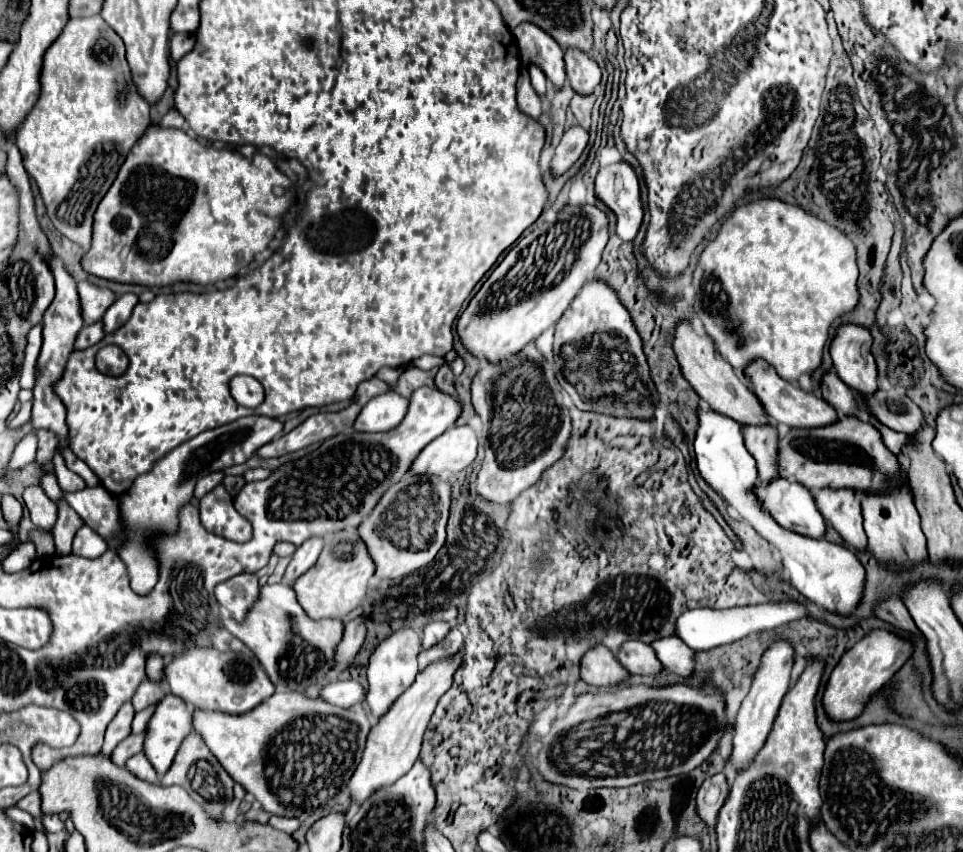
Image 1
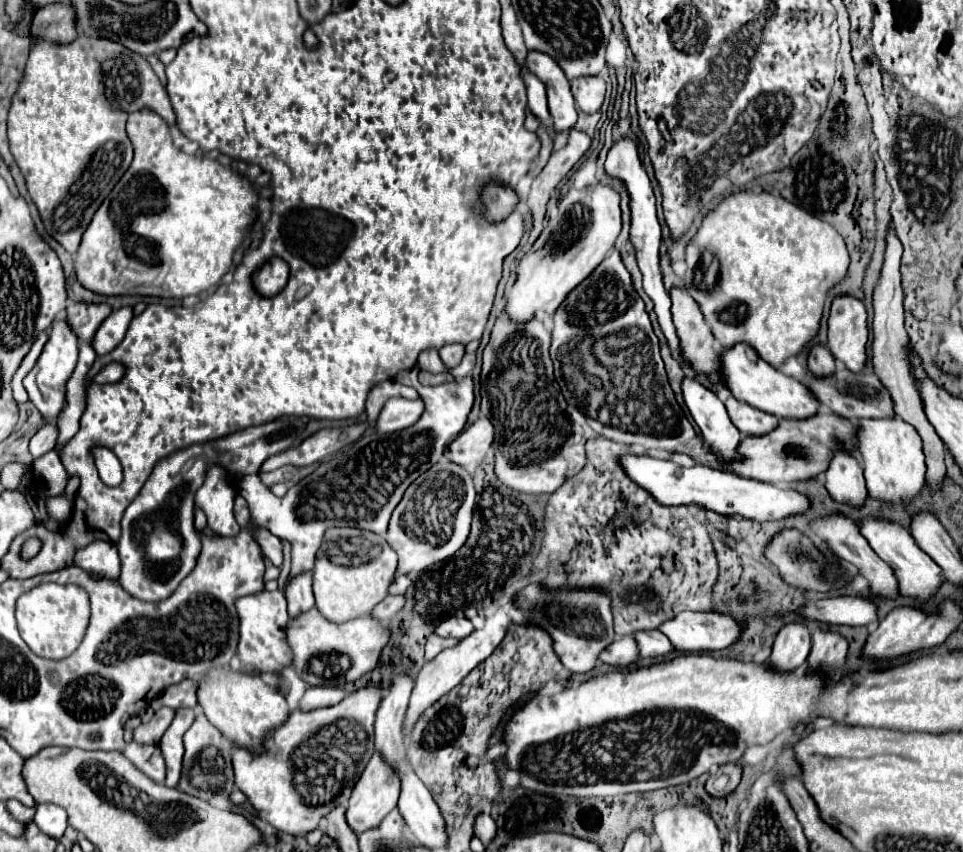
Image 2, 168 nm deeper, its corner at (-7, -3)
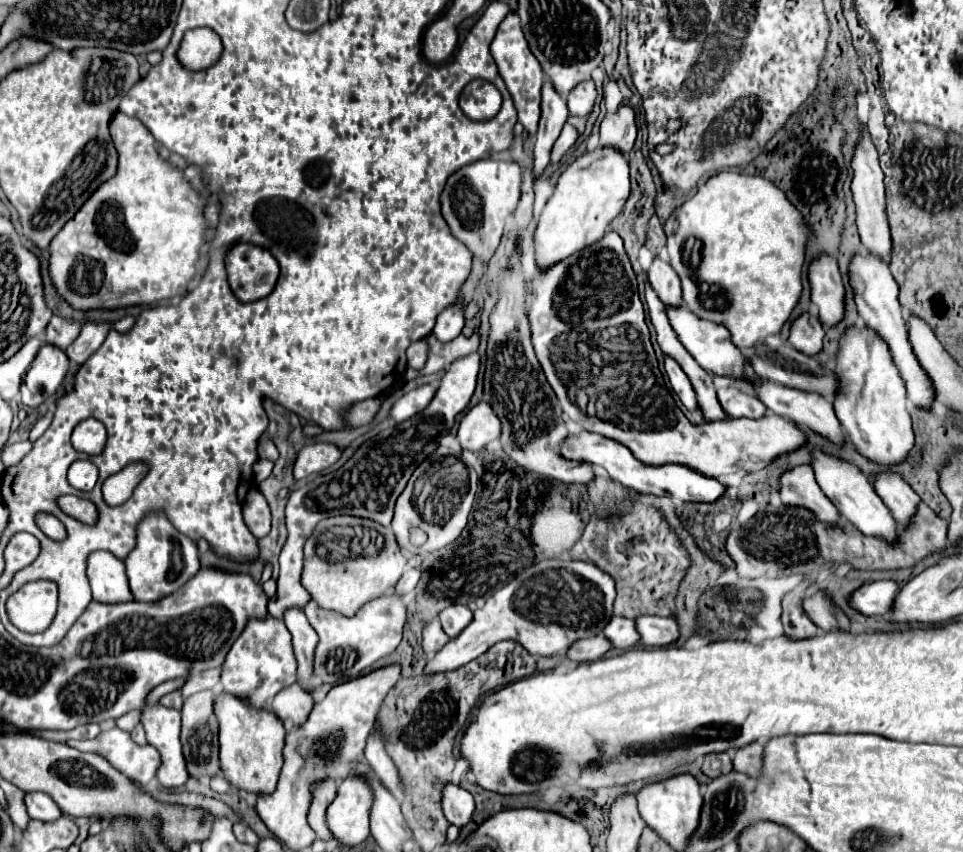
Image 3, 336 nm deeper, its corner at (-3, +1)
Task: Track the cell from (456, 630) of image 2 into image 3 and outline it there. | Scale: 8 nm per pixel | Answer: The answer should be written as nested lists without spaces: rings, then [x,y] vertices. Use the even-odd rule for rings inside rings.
[[[450,605],[440,613],[442,629],[450,637],[456,637],[470,621],[472,621],[472,611],[466,605]]]

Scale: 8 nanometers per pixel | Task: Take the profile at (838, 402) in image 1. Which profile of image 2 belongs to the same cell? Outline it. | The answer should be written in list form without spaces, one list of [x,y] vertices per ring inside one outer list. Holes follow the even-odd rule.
[[[814,345],[808,355],[808,369],[814,373],[814,377],[830,377],[836,373],[836,363],[832,353],[826,347]]]

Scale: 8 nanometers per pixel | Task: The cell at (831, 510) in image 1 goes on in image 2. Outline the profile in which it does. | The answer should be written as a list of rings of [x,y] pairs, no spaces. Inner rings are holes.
[[[838,453],[834,455],[828,471],[824,473],[826,491],[836,503],[846,503],[848,507],[862,507],[868,491],[864,485],[862,465],[854,455]]]

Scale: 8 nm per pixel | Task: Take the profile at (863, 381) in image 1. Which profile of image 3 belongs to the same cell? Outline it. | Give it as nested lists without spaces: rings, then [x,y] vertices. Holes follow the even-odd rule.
[[[818,255],[808,265],[810,301],[824,325],[836,325],[844,315],[844,283],[834,255]]]

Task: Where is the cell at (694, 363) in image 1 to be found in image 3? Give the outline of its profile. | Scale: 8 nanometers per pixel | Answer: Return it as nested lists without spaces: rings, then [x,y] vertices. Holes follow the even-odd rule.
[[[654,257],[654,261],[652,261],[650,269],[646,271],[646,275],[648,275],[650,287],[658,293],[662,303],[676,303],[676,307],[682,305],[680,279],[678,279],[676,271],[664,259]]]

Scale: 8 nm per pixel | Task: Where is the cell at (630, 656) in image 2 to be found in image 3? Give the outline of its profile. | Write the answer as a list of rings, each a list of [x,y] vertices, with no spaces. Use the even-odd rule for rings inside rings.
[[[596,635],[596,637],[586,637],[586,639],[578,639],[574,641],[568,651],[566,651],[566,657],[572,659],[572,661],[596,661],[600,659],[612,645],[608,643],[608,639],[604,639],[602,635]]]

